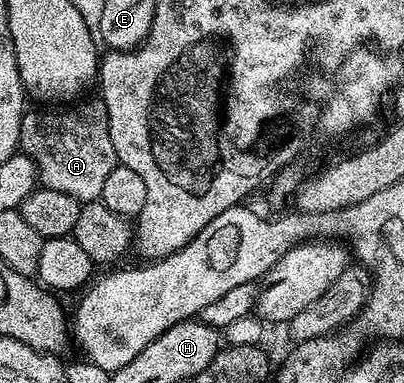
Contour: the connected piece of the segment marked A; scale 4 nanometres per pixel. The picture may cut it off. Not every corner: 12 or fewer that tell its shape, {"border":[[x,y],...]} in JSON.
{"border":[[103,101],[29,109],[19,149],[47,189],[99,199],[117,166]]}

